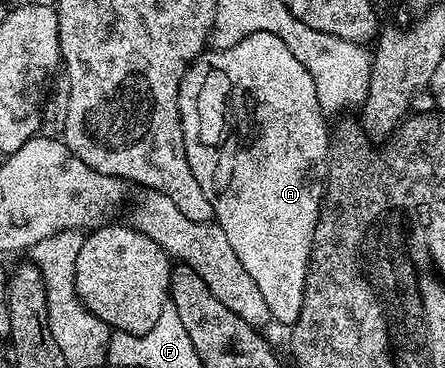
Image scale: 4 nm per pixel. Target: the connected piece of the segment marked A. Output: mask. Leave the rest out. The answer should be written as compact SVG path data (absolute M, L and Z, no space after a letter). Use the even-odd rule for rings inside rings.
M261 32L242 38L235 46L229 46L223 51L204 50L194 63L187 68L187 72L179 83L179 117L185 150L189 158L189 170L193 178L197 178L197 186L205 190L205 198L209 198L209 206L213 206L214 223L225 230L225 238L229 238L229 246L233 246L233 254L237 254L241 266L249 273L249 278L261 290L265 298L265 306L269 306L269 314L277 325L290 326L297 322L297 314L301 314L301 302L306 296L305 278L307 264L311 260L311 246L315 243L315 227L319 221L319 206L325 191L324 177L327 175L329 159L329 124L325 113L317 102L317 86L313 86L313 78L301 62L293 58L292 51L275 33Z

